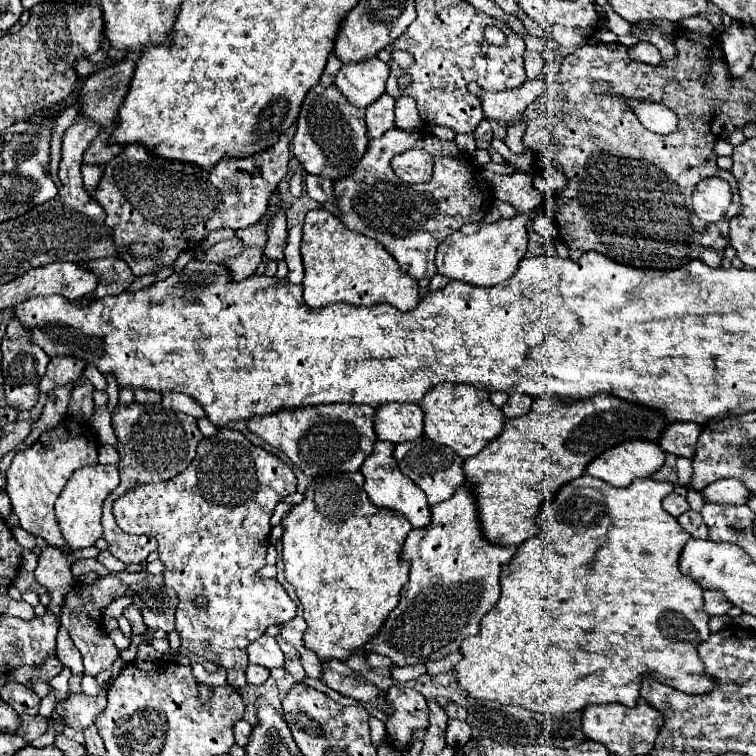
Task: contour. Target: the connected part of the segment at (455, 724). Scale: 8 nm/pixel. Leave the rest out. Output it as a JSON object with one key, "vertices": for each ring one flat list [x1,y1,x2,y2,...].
{"vertices":[[449,719,445,729,445,743,447,747,461,747,471,739,471,727,465,721]]}

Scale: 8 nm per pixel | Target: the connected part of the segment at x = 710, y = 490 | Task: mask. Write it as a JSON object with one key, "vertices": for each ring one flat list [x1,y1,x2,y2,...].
{"vertices":[[723,479,707,485,701,495,705,501,723,501,723,503,747,503,747,497,751,497,751,491,739,481,739,479]]}

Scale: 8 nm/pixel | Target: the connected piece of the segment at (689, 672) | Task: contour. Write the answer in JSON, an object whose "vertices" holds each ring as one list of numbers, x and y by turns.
{"vertices":[[581,475,579,479,573,479,571,483,561,487,557,497,543,507,543,515,545,515,543,531,537,537,525,541,519,547,519,553,511,559,511,563,501,571,501,597,495,603,495,607,483,615,479,633,463,641,461,645,463,659,455,667,459,675,457,677,459,685,475,699,489,699,501,705,519,705,527,711,535,711,541,715,563,715,563,713,583,711,587,705,593,705,593,703,597,705,621,703,625,707,635,707,639,699,639,689,643,683,637,679,649,677,649,675,655,675,659,679,671,679,665,683,687,695,709,693,715,687,715,681,705,671,705,665,697,653,697,647,709,639,709,627,707,627,709,615,703,609,703,587,679,571,679,555,685,543,691,539,691,535,677,523,675,517,665,513,661,507,663,497,669,495,671,491,673,491,671,483,659,483,649,477,633,481,629,487,615,489,613,485,607,485,605,481,599,481,597,477]]}

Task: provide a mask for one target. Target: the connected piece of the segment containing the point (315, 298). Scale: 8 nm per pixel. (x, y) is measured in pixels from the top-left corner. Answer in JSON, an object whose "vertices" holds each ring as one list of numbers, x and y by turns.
{"vertices":[[325,209,309,211,303,223,303,239,301,239,301,259,305,269,303,279,303,301,309,307,325,307,329,303,355,303,355,305,377,305,377,303,391,303,401,311,411,311,419,305,419,287,417,281,407,277,397,265,397,261,379,245,375,239,349,231,335,215]]}

